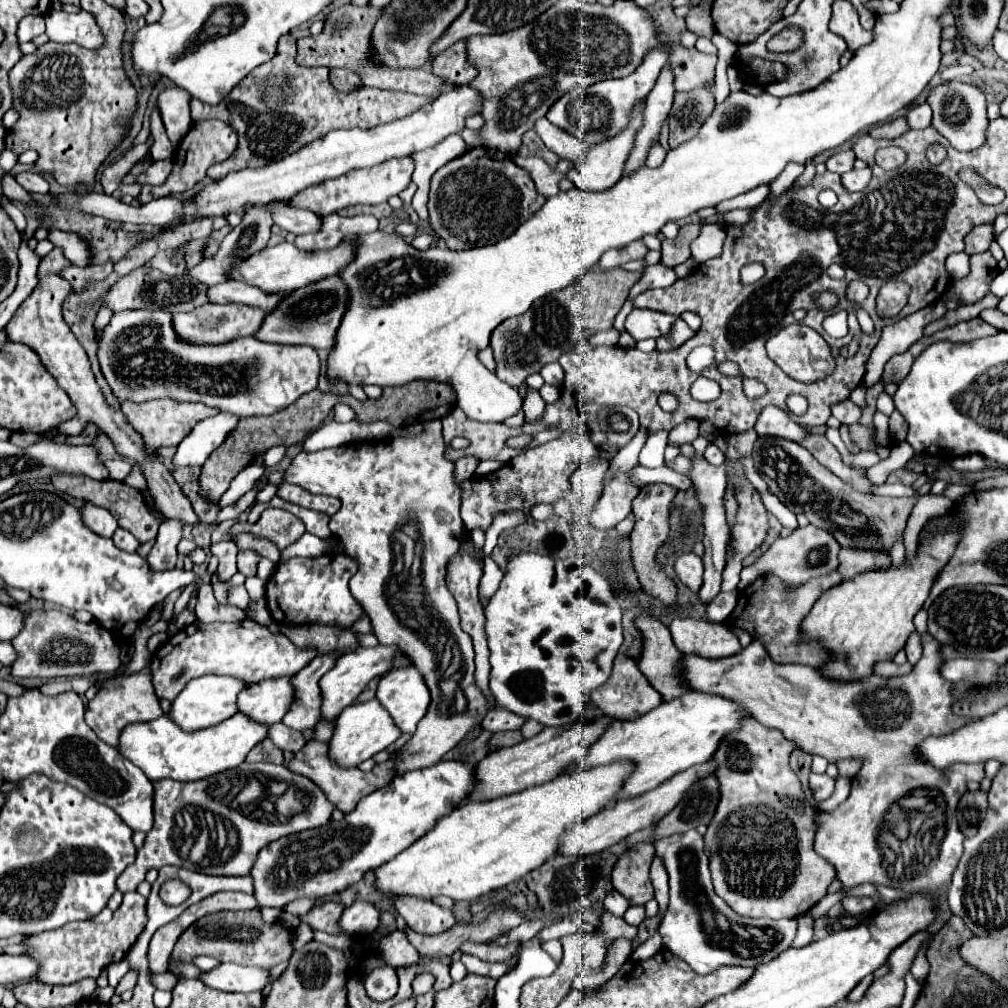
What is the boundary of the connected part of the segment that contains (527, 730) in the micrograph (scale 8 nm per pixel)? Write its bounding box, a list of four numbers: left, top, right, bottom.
[521,720,544,739]

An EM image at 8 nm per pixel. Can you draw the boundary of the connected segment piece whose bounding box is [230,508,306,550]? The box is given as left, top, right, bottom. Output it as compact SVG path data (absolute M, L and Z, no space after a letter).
M266 508L256 524L236 522L230 528L232 540L236 540L238 534L252 534L252 536L270 540L272 544L276 544L278 550L284 550L288 544L294 544L296 540L300 540L304 532L306 532L304 524L294 514L278 508Z

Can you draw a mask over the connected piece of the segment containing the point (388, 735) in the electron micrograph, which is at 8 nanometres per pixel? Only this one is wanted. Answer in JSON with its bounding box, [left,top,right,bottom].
[328,698,400,768]

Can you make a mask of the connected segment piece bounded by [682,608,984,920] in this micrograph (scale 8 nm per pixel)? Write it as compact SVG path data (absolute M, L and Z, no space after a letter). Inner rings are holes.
M920 608L918 614L914 616L914 626L916 630L922 634L922 644L924 644L924 654L920 658L920 662L912 668L910 674L906 676L898 676L898 678L882 678L882 676L872 676L868 680L862 680L862 682L826 682L824 676L820 676L820 672L816 672L814 668L810 666L804 666L804 664L776 664L768 650L764 650L766 646L760 642L760 640L752 640L740 654L736 656L730 656L730 658L724 658L724 660L708 660L708 658L700 658L700 656L684 656L682 658L682 664L684 664L684 672L686 672L686 684L692 688L692 690L700 690L700 692L710 692L710 694L718 694L718 696L724 696L724 698L730 698L734 700L736 704L740 704L740 708L744 708L752 718L756 718L758 722L762 722L764 726L768 728L776 728L780 730L788 740L794 740L798 744L798 748L802 748L804 752L808 754L820 754L820 756L826 758L829 763L836 763L837 760L843 758L864 758L864 764L860 768L860 772L854 776L852 780L852 792L850 796L832 812L816 812L814 820L816 820L816 838L814 838L814 850L826 858L834 868L836 868L836 878L842 882L842 890L835 894L825 895L812 909L812 917L814 920L826 914L826 912L836 903L842 901L846 892L858 884L886 884L890 888L902 888L910 894L916 894L916 892L924 892L928 896L932 896L934 900L940 898L942 890L950 884L952 880L952 874L956 872L958 868L958 862L964 854L964 848L962 848L962 842L964 842L964 836L958 828L958 820L956 820L956 808L958 808L958 802L962 798L962 794L968 792L966 784L970 780L982 780L984 778L984 764L956 764L956 768L948 768L944 772L928 766L928 764L922 764L920 760L916 760L914 756L914 748L920 740L924 740L924 736L934 736L934 734L948 734L964 724L968 724L970 720L968 718L958 718L952 714L950 710L950 704L952 704L952 698L950 698L950 682L944 680L938 670L940 670L940 664L942 664L942 658L938 654L938 640L934 640L932 636L926 634L926 610ZM900 822L904 822L904 826L908 826L908 836L906 838L896 838L894 834L894 828L900 826Z

